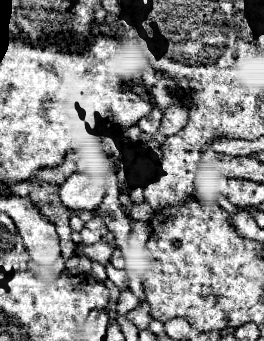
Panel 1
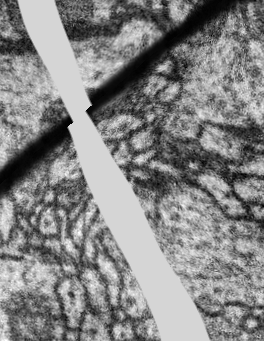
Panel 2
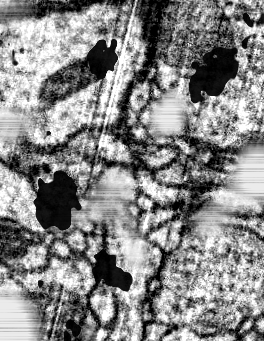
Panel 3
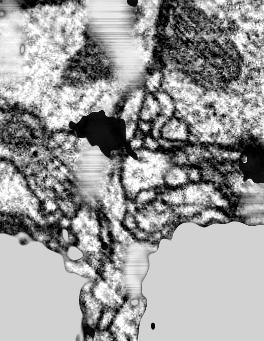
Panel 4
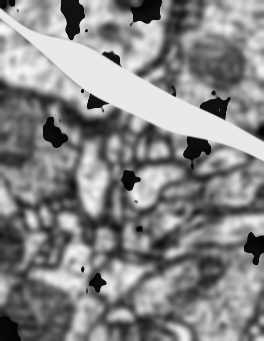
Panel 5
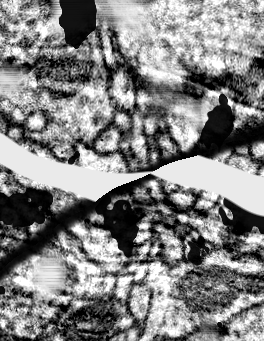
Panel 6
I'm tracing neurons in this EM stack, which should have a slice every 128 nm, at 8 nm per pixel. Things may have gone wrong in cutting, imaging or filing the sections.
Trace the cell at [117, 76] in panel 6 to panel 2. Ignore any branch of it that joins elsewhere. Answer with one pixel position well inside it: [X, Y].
[153, 84]

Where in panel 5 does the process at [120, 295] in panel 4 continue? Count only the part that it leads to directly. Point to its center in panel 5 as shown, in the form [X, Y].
[119, 276]

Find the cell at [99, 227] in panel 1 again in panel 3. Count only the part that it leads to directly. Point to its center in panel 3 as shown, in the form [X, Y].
[78, 242]

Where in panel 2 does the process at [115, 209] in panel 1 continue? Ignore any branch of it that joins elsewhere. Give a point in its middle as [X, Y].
[65, 198]

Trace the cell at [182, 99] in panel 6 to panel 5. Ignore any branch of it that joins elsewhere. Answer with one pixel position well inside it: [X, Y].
[92, 178]

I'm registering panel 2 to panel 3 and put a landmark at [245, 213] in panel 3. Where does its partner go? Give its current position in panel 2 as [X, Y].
[241, 196]

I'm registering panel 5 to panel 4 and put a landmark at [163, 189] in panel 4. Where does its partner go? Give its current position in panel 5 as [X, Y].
[150, 209]

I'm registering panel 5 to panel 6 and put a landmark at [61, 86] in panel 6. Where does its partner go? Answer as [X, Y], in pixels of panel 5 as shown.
[218, 84]

